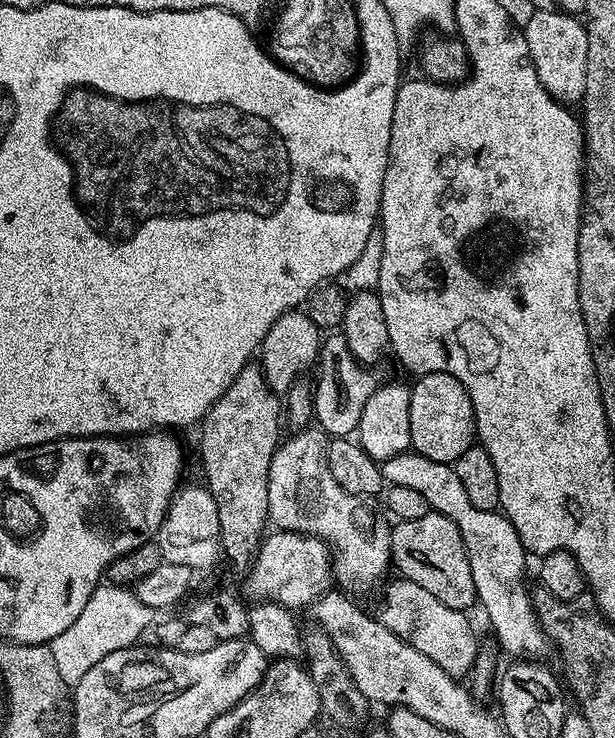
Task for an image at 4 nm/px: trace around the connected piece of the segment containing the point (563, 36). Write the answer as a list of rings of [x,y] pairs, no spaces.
[[[563,10],[555,12],[537,12],[531,13],[525,24],[522,24],[522,44],[523,47],[530,50],[530,58],[534,70],[538,74],[538,78],[542,82],[542,86],[551,94],[551,96],[559,100],[565,106],[579,105],[584,98],[586,90],[586,27],[580,24],[575,15],[569,14]]]

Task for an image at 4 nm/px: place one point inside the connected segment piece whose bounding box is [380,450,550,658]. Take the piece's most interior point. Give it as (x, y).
(496, 554)

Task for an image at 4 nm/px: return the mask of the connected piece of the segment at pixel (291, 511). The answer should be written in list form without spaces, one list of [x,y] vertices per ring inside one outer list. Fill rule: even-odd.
[[[304,426],[293,432],[296,433],[277,447],[274,458],[268,462],[267,519],[273,520],[279,531],[317,536],[331,546],[334,549],[332,575],[341,589],[379,585],[389,575],[392,564],[389,521],[376,513],[372,505],[375,503],[369,497],[346,494],[334,482],[334,474],[330,474],[330,465],[326,463],[330,439],[327,432],[316,426]]]

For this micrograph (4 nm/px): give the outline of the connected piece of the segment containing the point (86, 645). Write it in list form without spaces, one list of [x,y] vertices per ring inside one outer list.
[[[101,582],[90,594],[90,602],[82,606],[82,614],[74,618],[74,626],[66,626],[58,638],[50,641],[54,654],[54,666],[58,666],[58,674],[62,674],[62,682],[74,686],[97,662],[102,662],[106,654],[114,654],[114,650],[131,648],[144,631],[154,624],[154,609],[146,606],[127,587],[118,584]]]

